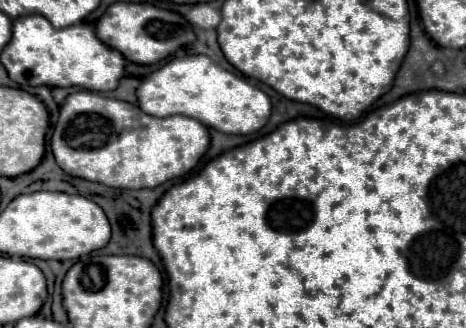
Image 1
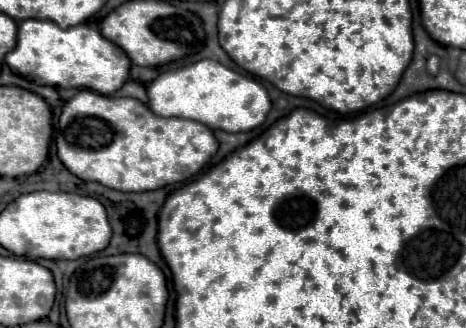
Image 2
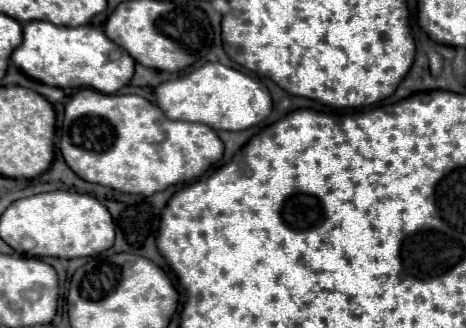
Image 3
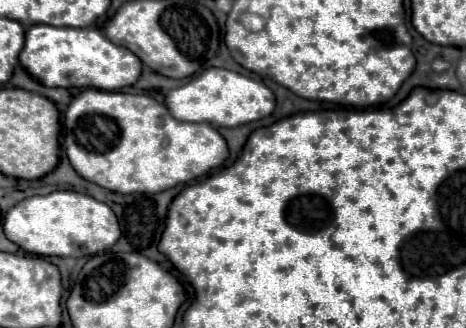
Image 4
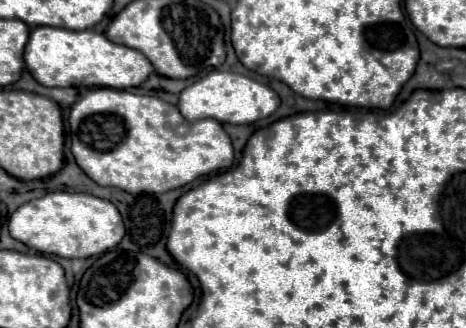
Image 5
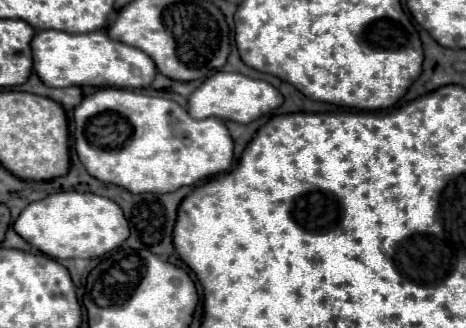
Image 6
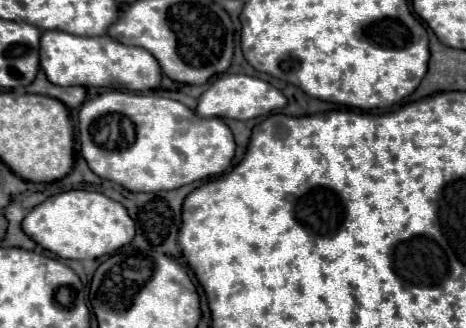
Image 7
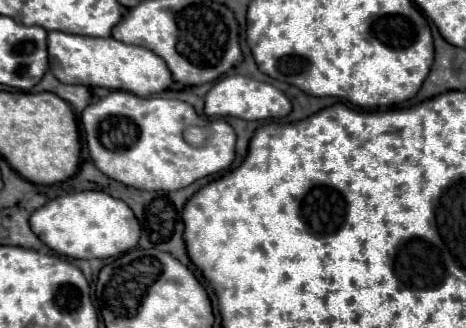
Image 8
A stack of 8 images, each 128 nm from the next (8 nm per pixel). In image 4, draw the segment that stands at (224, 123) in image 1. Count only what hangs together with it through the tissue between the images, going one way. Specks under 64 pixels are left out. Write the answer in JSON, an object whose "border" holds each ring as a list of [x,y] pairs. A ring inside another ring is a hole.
{"border":[[[206,68],[188,84],[174,88],[166,94],[166,108],[182,122],[208,122],[214,128],[236,128],[260,118],[270,116],[276,98],[270,88],[248,76],[224,68]]]}

